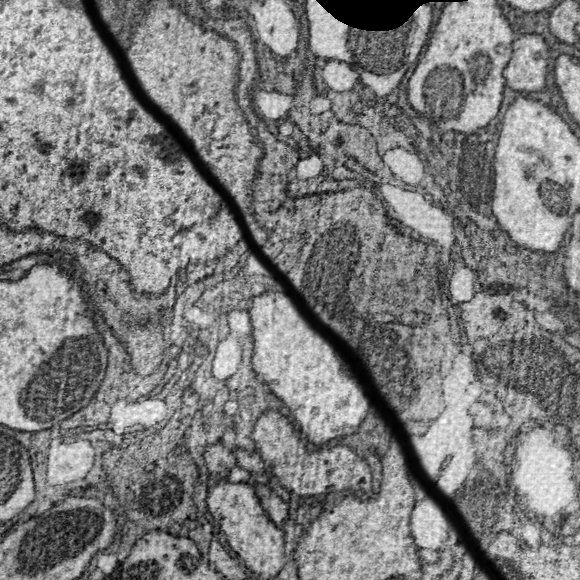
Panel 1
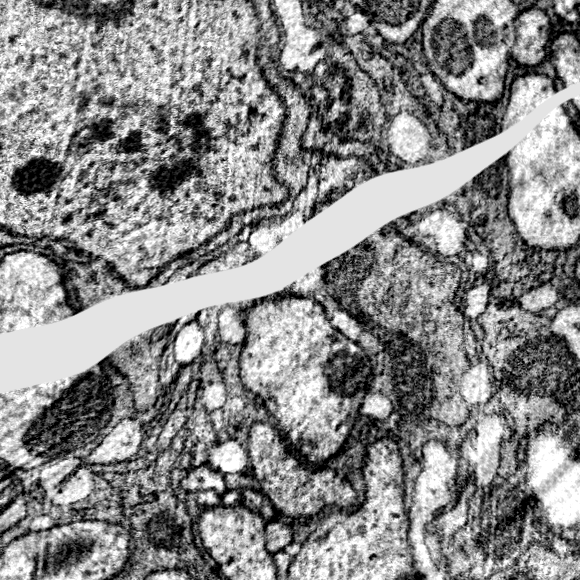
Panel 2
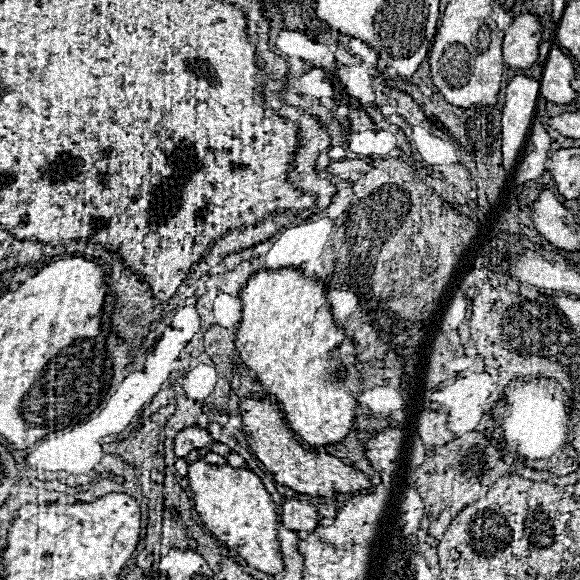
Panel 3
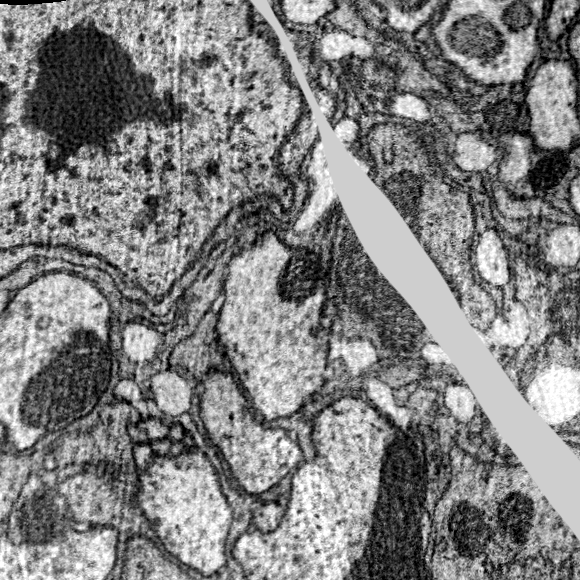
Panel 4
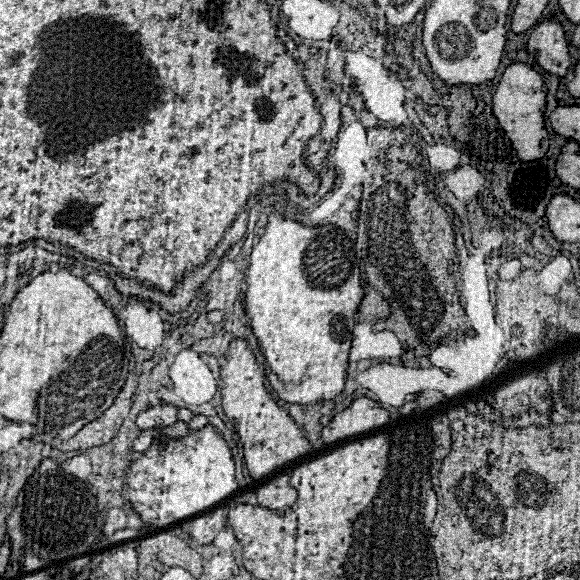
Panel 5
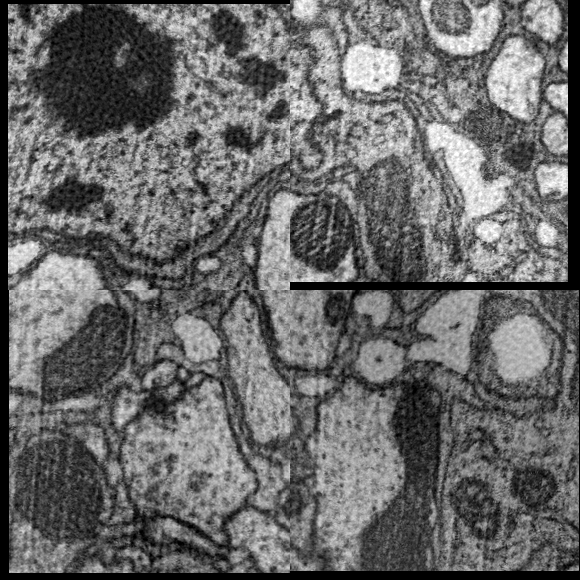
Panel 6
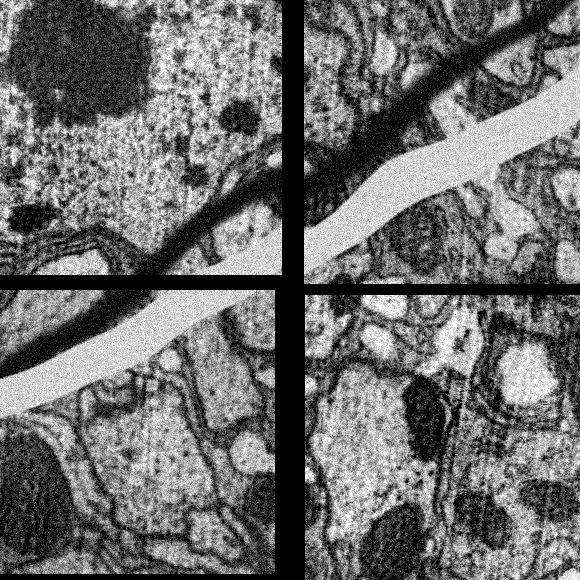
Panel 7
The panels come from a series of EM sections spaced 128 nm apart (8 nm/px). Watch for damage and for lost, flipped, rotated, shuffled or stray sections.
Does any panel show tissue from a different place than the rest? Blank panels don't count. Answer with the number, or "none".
none

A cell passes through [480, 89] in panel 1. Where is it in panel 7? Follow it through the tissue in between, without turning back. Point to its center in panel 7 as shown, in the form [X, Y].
[484, 3]

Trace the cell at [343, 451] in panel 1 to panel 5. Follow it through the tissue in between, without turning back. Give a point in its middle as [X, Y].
[276, 451]

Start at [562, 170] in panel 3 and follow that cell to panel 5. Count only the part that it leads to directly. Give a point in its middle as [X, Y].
[572, 166]

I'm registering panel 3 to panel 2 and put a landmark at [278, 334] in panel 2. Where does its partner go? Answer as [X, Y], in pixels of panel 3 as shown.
[271, 330]

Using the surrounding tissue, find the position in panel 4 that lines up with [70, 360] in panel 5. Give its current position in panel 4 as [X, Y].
[62, 351]

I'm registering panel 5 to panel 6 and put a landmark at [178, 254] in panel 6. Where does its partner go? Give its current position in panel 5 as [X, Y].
[173, 270]

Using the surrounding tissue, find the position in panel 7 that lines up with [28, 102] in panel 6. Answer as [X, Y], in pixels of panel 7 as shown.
[7, 94]

